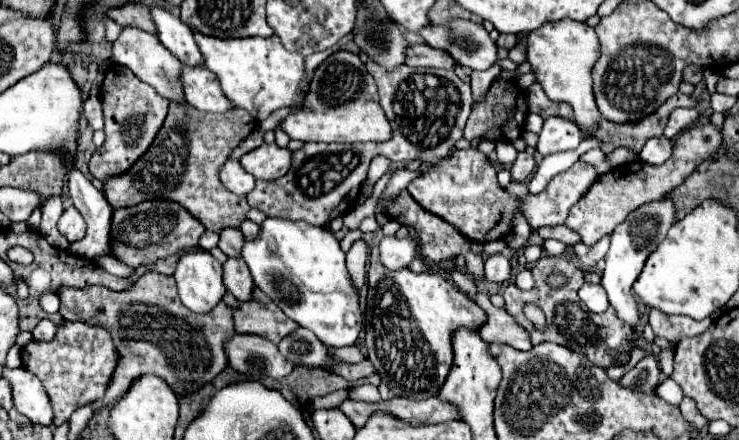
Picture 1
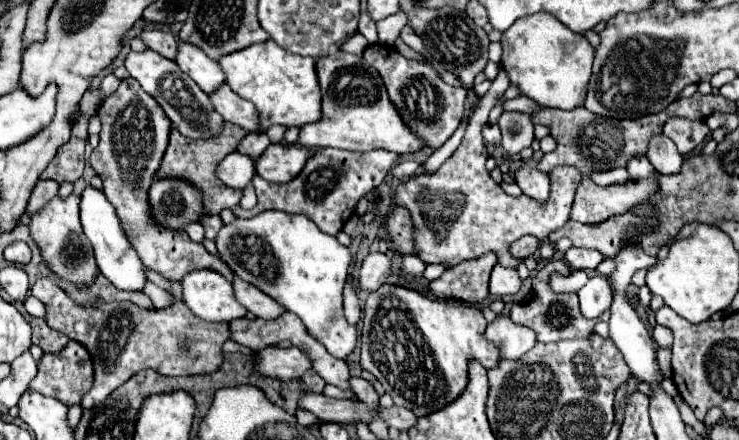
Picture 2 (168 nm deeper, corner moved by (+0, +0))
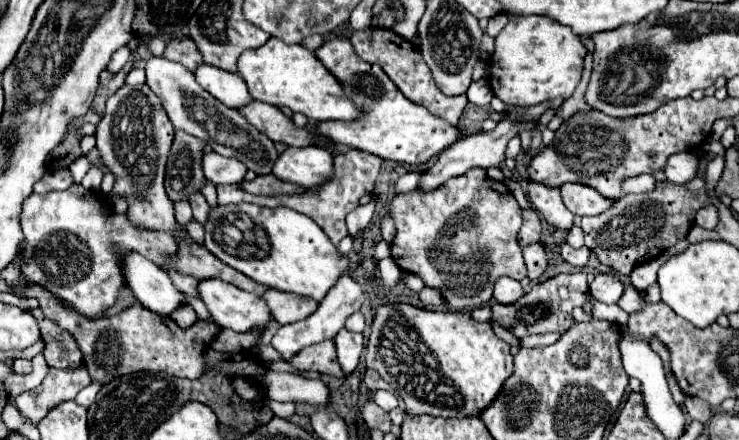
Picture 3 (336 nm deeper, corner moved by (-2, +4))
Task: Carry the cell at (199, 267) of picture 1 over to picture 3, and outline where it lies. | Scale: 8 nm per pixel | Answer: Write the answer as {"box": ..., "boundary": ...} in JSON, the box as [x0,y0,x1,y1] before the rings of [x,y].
{"box":[198,278,272,334],"boundary":[[[218,278],[202,280],[198,290],[200,290],[200,298],[204,300],[206,308],[210,310],[214,322],[222,328],[230,328],[234,332],[260,332],[262,334],[268,328],[268,324],[272,322],[272,314],[266,308],[266,302],[256,294],[244,292],[244,290],[240,290],[228,282],[222,282]]]}

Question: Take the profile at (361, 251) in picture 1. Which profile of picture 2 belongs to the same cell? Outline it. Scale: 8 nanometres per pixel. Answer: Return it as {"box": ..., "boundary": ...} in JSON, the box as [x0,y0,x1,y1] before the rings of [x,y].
{"box":[344,276,360,324],"boundary":[[[348,276],[348,282],[344,286],[344,316],[350,320],[350,324],[358,324],[360,320],[360,302],[356,296],[356,286],[354,286],[354,276]]]}

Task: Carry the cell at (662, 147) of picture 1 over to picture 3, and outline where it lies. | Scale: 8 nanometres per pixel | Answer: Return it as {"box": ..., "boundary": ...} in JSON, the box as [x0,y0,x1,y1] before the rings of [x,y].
{"box":[666,152,698,184],"boundary":[[[680,152],[672,154],[666,164],[666,176],[674,184],[686,184],[694,180],[698,174],[698,156],[694,152]]]}

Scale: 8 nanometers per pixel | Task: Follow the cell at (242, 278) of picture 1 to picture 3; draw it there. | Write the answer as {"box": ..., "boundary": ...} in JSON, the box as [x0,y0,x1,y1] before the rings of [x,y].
{"box":[262,290,318,324],"boundary":[[[268,290],[262,298],[266,300],[274,320],[280,324],[292,324],[304,320],[318,308],[316,300],[308,300],[304,296],[296,296],[280,290]]]}

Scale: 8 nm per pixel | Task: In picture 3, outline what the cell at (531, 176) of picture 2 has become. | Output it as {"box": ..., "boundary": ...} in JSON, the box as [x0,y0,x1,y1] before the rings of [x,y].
{"box":[528,182,574,230],"boundary":[[[528,182],[528,198],[538,214],[556,230],[570,230],[574,226],[572,212],[564,206],[558,188],[548,188],[538,182]]]}

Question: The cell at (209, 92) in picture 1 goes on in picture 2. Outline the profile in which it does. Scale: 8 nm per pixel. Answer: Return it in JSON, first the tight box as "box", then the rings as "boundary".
{"box":[208,84,258,132],"boundary":[[[222,84],[222,88],[218,88],[218,92],[212,92],[208,96],[210,96],[210,102],[214,104],[214,110],[226,122],[238,124],[238,126],[246,128],[248,132],[256,132],[256,128],[258,128],[258,112],[256,112],[254,104],[250,104],[248,100],[234,94],[226,84]]]}

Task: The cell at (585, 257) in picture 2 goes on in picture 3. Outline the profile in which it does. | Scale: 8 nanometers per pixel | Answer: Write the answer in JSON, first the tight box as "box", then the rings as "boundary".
{"box":[558,242,590,268],"boundary":[[[562,242],[562,244],[560,244],[558,252],[560,252],[562,260],[566,260],[566,262],[568,262],[568,264],[572,264],[572,266],[580,266],[580,268],[582,268],[582,266],[586,266],[588,256],[590,256],[590,250],[588,250],[586,246],[582,246],[582,248],[574,250],[574,248],[570,248],[566,242]]]}

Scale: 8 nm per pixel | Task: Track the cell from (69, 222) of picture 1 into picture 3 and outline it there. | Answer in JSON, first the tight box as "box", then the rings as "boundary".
{"box":[20,184,200,320],"boundary":[[[72,184],[68,190],[56,190],[44,196],[32,194],[26,198],[22,210],[22,230],[26,236],[20,266],[24,280],[70,302],[74,310],[88,320],[102,318],[106,310],[118,302],[122,288],[128,286],[122,274],[122,262],[130,250],[142,252],[142,256],[164,268],[178,290],[198,296],[196,284],[200,284],[200,280],[184,276],[174,268],[178,246],[172,232],[138,228],[126,214],[116,214],[114,210],[108,214],[100,198],[80,184]]]}

